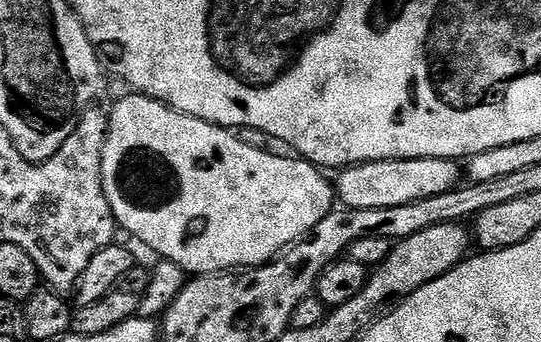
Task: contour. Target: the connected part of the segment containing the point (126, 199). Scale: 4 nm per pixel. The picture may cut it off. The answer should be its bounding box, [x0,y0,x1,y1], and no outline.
[101,95,337,275]

